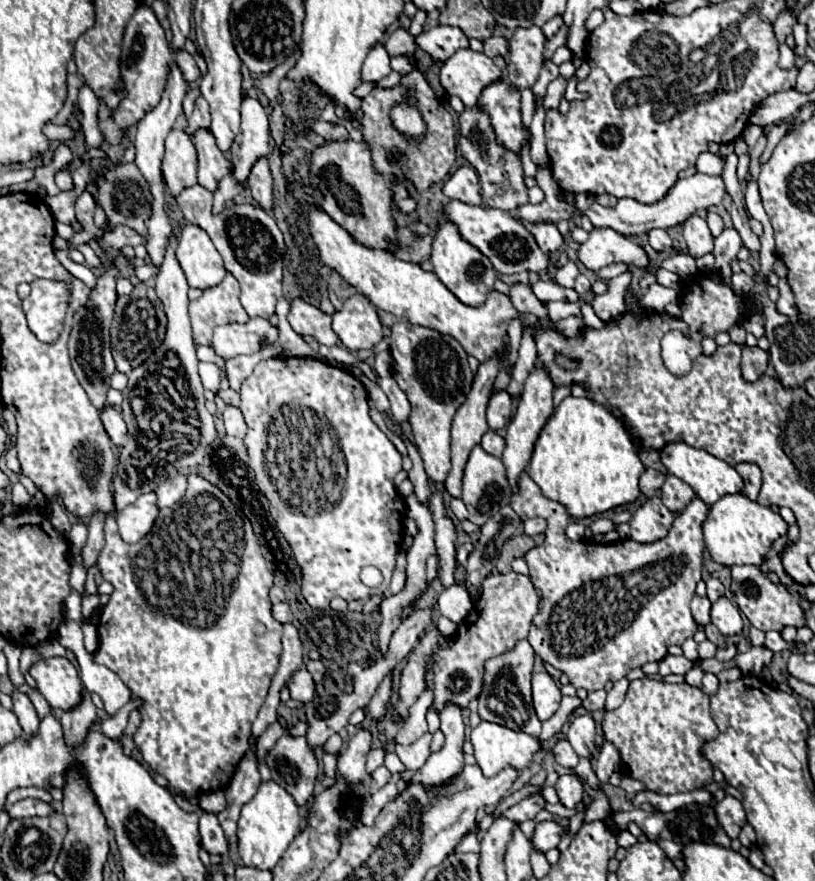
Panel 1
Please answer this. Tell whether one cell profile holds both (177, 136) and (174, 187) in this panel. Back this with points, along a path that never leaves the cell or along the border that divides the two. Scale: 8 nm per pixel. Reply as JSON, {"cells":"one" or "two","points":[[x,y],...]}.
{"cells":"one","points":[[182,142]]}

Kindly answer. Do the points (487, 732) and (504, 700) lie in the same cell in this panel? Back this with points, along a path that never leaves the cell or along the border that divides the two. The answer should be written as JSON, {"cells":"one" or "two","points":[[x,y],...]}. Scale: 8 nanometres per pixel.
{"cells":"two","points":[[483,721],[497,723],[497,725],[503,725],[503,727],[508,727],[509,729],[523,731],[523,733],[528,733],[529,735],[539,738]]}

